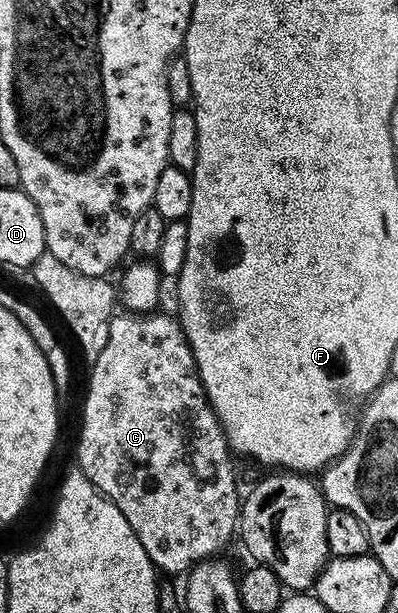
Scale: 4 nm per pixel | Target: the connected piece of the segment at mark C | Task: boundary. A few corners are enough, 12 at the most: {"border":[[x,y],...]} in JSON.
{"border":[[114,314],[76,466],[158,572],[242,496],[172,314]]}

